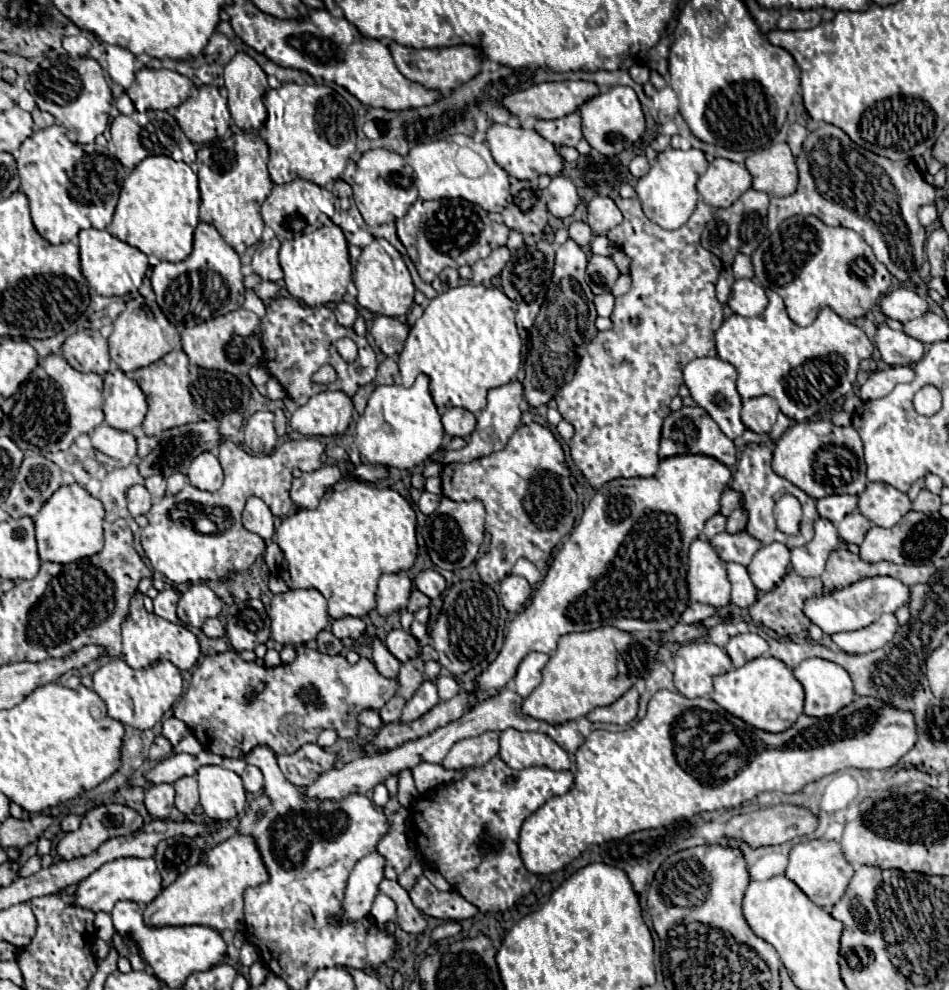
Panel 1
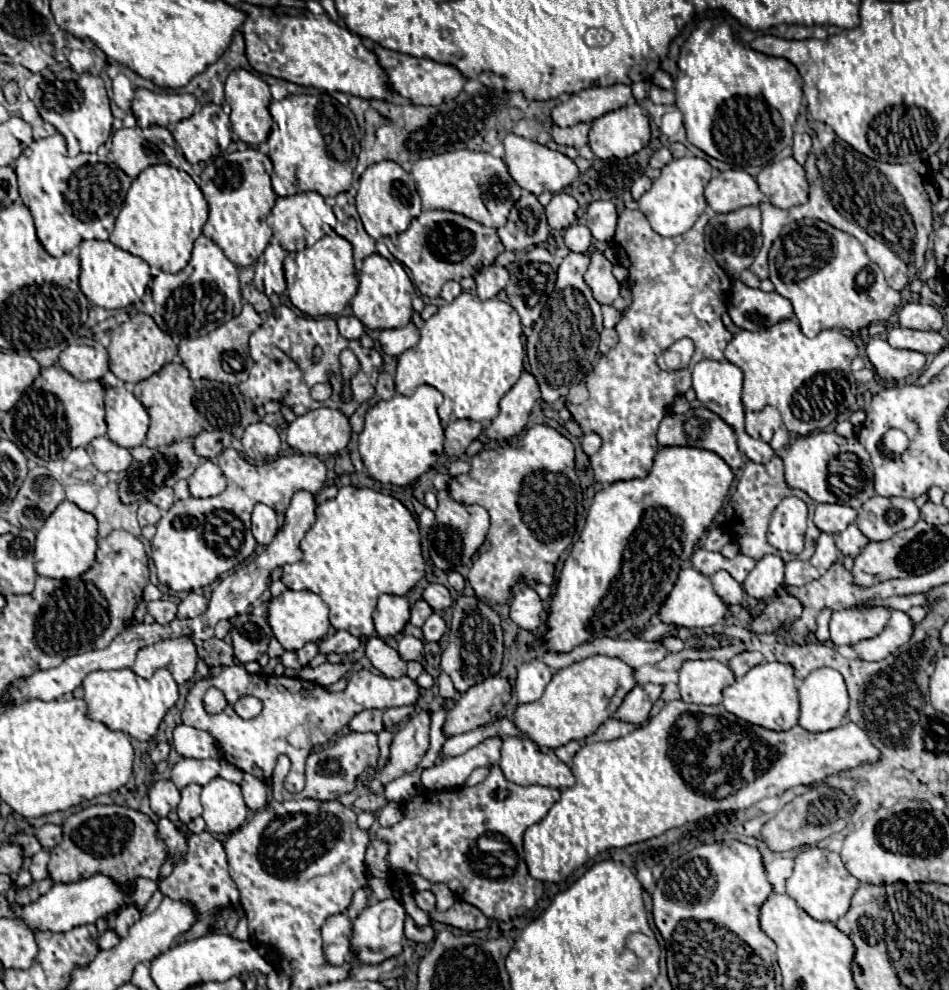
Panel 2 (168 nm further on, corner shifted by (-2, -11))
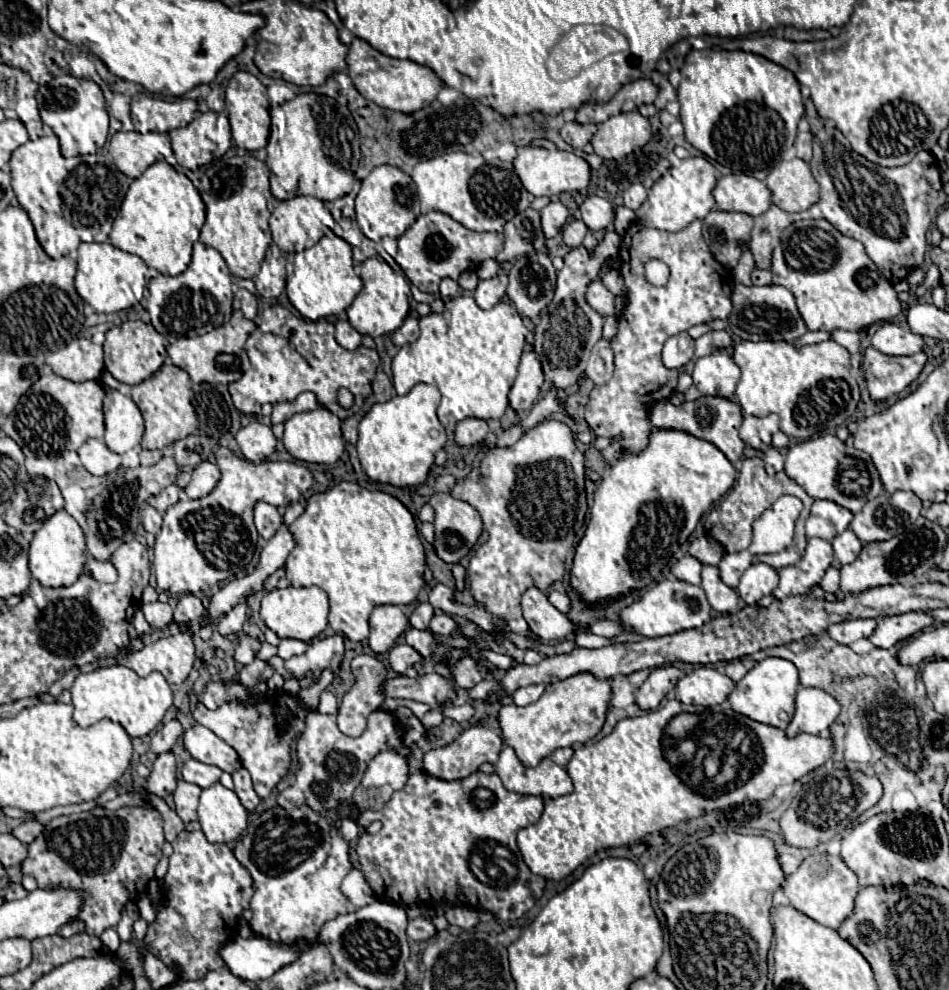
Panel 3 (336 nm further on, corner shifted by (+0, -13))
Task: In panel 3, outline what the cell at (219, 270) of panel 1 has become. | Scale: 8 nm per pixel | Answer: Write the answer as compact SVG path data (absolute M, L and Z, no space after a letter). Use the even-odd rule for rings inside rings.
M194 244L190 266L178 276L156 276L148 282L148 306L152 326L164 336L206 334L230 320L232 314L232 276L218 250Z

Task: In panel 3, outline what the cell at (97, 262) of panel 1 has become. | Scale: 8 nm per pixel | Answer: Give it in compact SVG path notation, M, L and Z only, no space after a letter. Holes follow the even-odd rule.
M102 242L102 244L80 244L78 246L77 256L77 272L76 272L76 292L84 298L84 302L88 302L96 312L118 312L124 308L132 308L138 302L140 296L140 288L144 290L144 274L148 270L148 266L134 254L122 252L116 246L112 246L110 242Z

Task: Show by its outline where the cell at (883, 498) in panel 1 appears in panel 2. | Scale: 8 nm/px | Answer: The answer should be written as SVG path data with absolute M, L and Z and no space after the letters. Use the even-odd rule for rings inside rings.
M872 496L858 512L858 528L868 540L888 540L896 532L912 528L920 518L918 506L908 498Z

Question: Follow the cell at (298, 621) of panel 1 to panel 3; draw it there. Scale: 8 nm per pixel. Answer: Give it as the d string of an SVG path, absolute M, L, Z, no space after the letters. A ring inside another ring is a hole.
M288 586L284 590L274 588L272 592L264 594L260 616L266 622L266 626L272 632L276 632L280 638L296 638L296 640L310 642L328 626L328 620L326 620L328 618L328 596L318 586L310 586L310 588Z

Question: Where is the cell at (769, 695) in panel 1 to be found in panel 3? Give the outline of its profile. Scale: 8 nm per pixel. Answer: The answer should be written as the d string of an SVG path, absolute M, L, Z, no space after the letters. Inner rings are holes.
M764 658L762 662L756 662L756 666L740 682L736 682L736 688L728 696L728 702L734 712L784 730L794 716L794 696L798 686L798 670L792 662L784 658Z

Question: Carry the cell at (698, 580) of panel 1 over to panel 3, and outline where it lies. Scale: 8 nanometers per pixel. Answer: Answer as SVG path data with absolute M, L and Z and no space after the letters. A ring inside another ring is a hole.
M668 578L646 590L638 600L634 600L630 606L626 606L620 612L620 624L640 636L646 638L658 638L666 634L676 634L690 628L700 628L710 620L710 604L706 600L706 594L700 586Z

